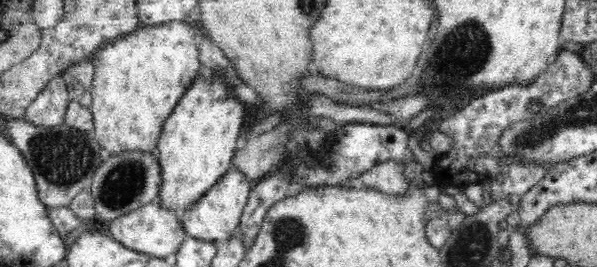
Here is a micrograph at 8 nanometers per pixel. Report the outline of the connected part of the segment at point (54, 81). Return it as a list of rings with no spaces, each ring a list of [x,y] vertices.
[[[55,74],[27,107],[23,119],[48,128],[63,124],[69,102],[67,84],[61,74]]]

